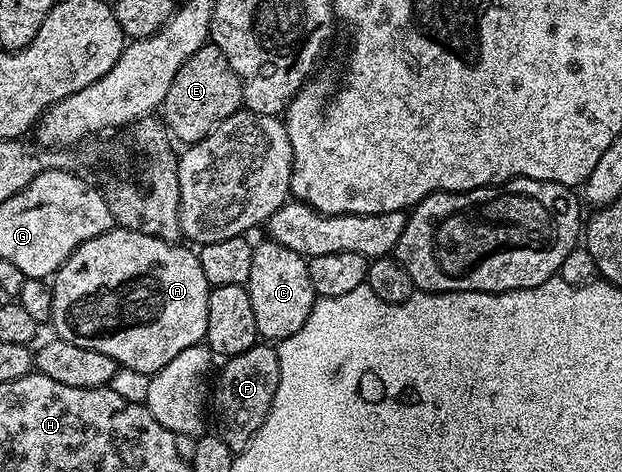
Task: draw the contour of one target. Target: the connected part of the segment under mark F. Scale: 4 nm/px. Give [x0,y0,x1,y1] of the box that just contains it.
[212,342,278,454]

